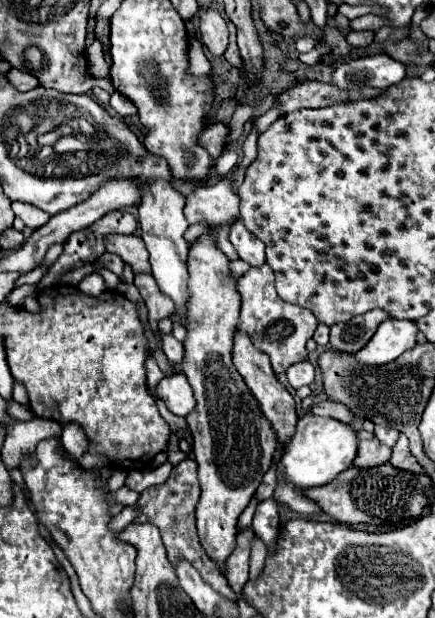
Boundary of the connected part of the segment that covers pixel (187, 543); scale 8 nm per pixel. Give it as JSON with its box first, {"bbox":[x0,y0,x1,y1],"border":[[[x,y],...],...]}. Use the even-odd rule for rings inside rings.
{"bbox":[133,460,237,598],"border":[[[183,460],[179,462],[173,470],[171,476],[157,486],[151,486],[147,490],[143,490],[139,494],[139,500],[135,502],[135,508],[139,508],[139,516],[133,522],[149,522],[153,526],[159,528],[163,544],[167,548],[167,556],[173,564],[177,564],[179,560],[187,560],[189,564],[193,564],[197,568],[197,572],[201,574],[201,578],[213,586],[213,590],[217,590],[221,596],[225,598],[237,598],[235,592],[229,588],[223,572],[219,570],[219,566],[205,554],[203,546],[199,544],[199,536],[197,536],[197,528],[195,528],[195,506],[199,500],[199,480],[197,480],[197,462],[195,460]]]}

